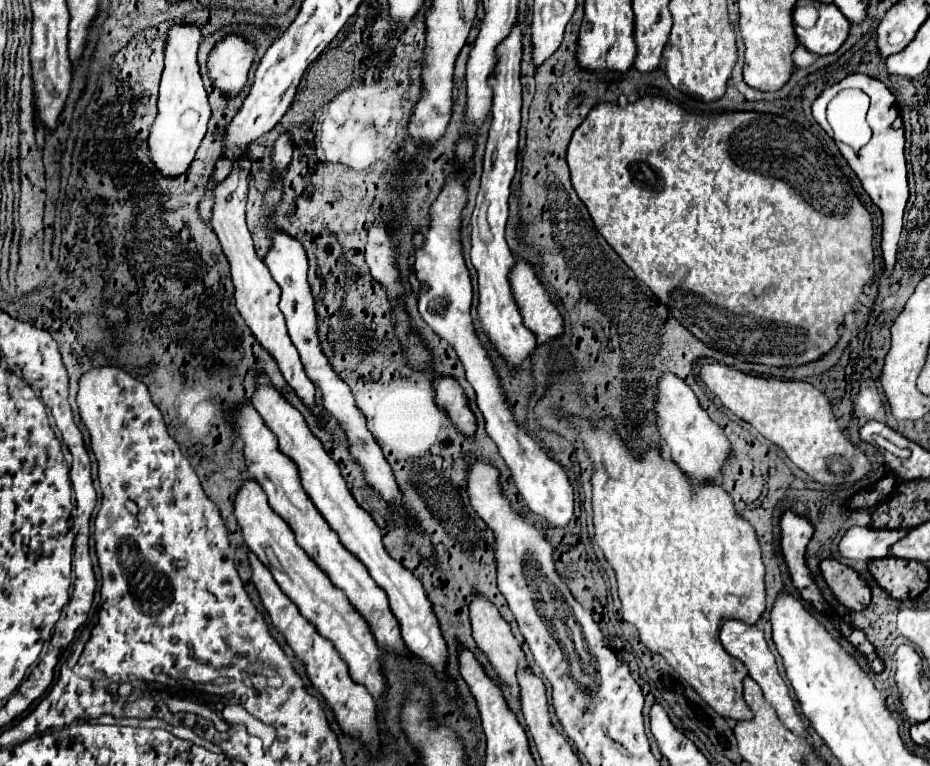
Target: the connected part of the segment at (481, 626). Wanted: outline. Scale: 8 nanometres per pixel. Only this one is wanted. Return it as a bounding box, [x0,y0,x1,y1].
[471,596,529,700]

